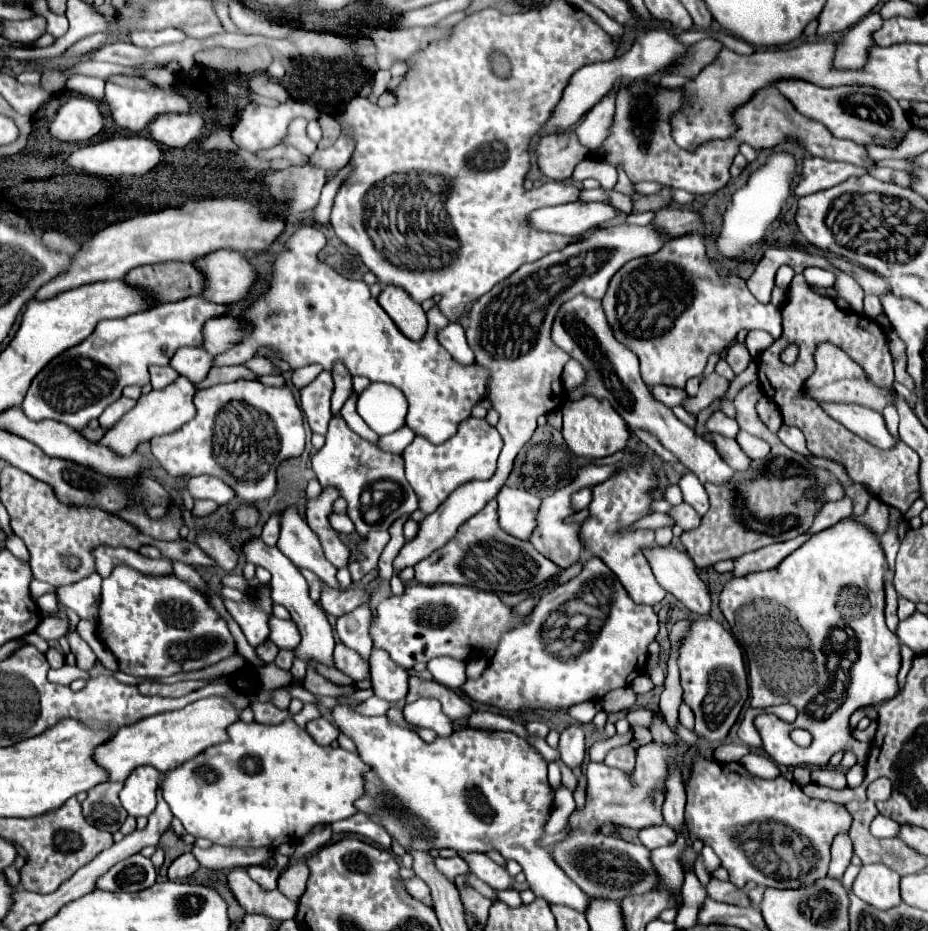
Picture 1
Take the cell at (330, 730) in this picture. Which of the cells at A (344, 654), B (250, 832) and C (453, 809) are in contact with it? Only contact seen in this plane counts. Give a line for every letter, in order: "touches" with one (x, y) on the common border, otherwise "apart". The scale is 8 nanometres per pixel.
A: apart
B: touches (314, 739)
C: touches (335, 724)

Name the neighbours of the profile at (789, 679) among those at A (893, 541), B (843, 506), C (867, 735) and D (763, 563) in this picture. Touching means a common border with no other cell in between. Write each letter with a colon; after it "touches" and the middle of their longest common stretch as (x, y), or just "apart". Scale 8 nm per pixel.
A: touches (883, 553)
B: touches (830, 525)
C: touches (859, 739)
D: touches (777, 564)

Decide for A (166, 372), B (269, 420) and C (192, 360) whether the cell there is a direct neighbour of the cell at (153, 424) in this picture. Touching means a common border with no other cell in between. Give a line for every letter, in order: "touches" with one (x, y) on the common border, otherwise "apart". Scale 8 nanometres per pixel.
A: touches (167, 386)
B: touches (184, 423)
C: touches (187, 378)

